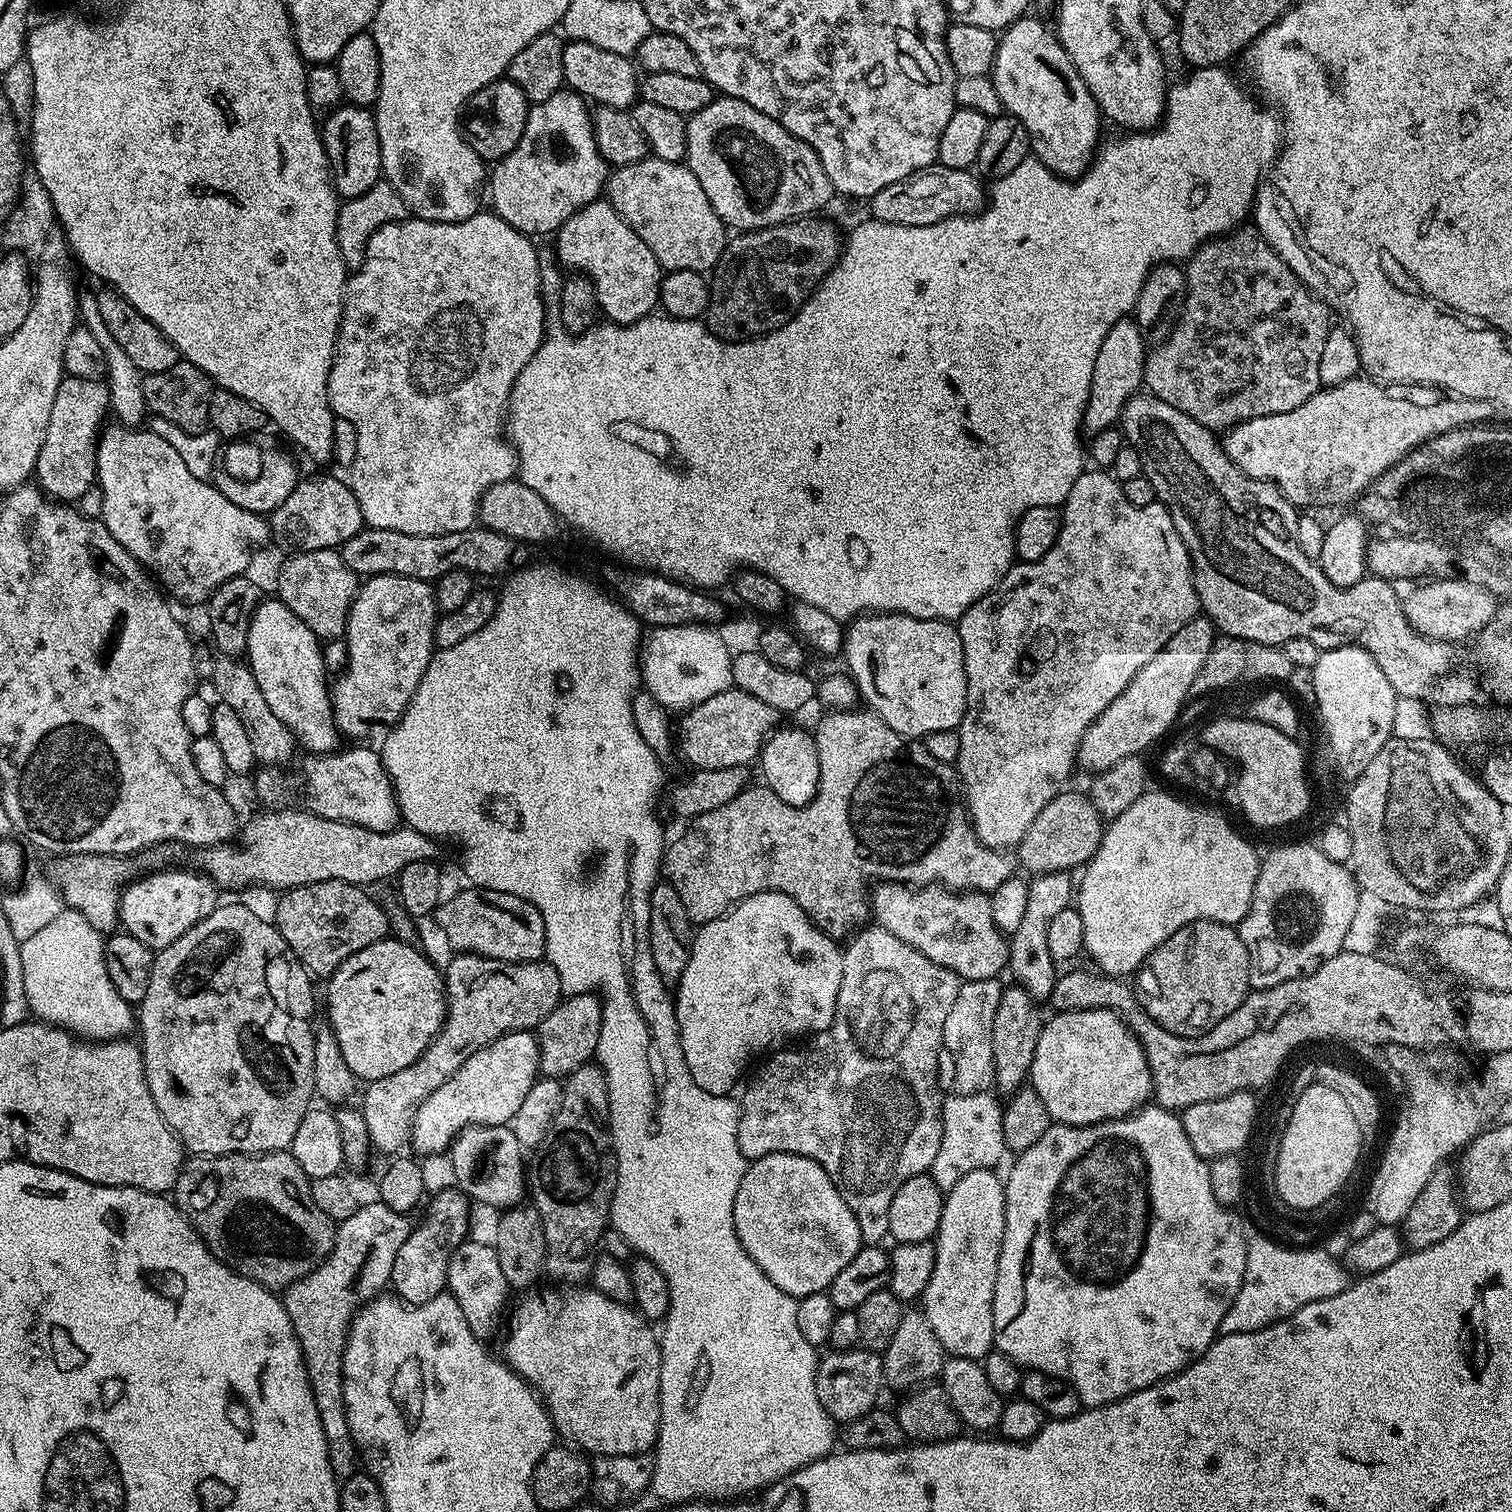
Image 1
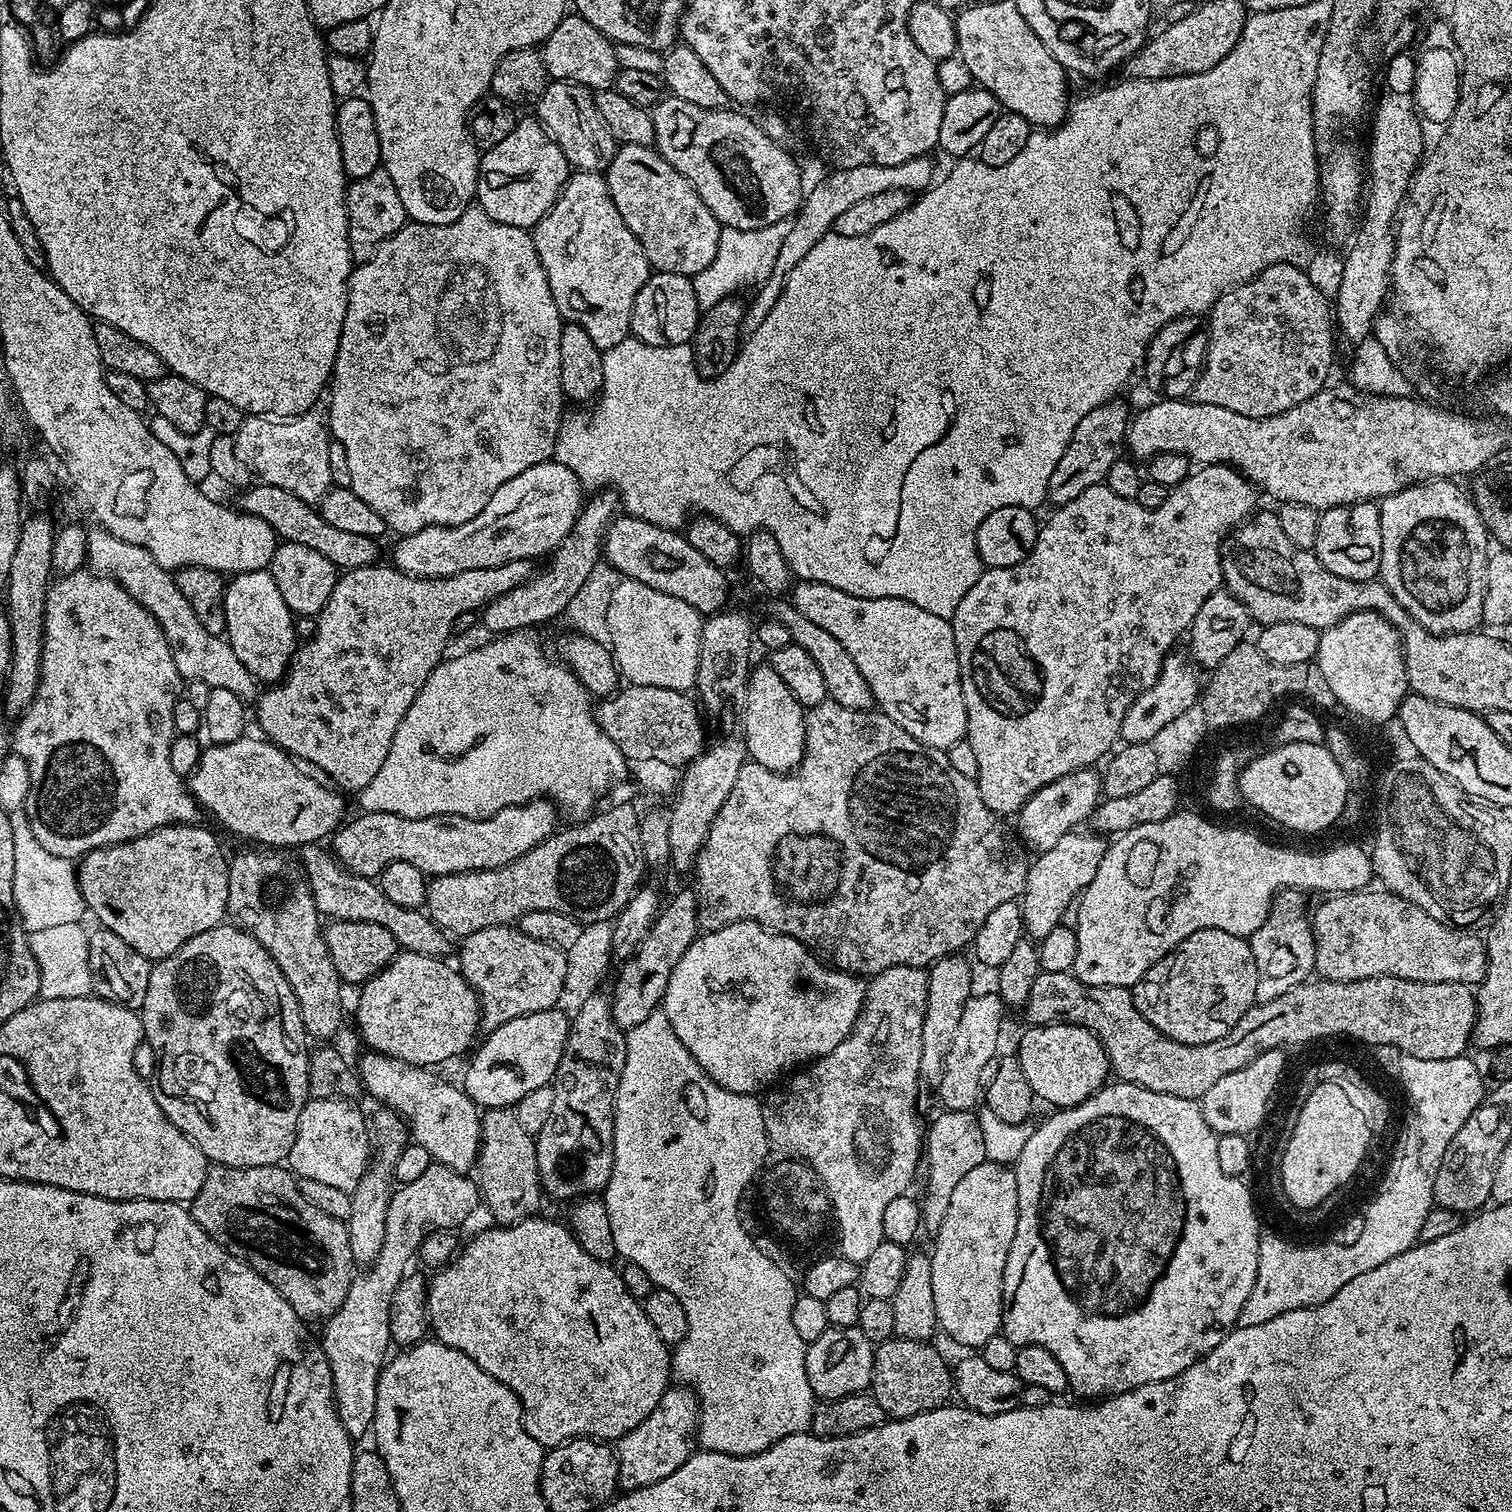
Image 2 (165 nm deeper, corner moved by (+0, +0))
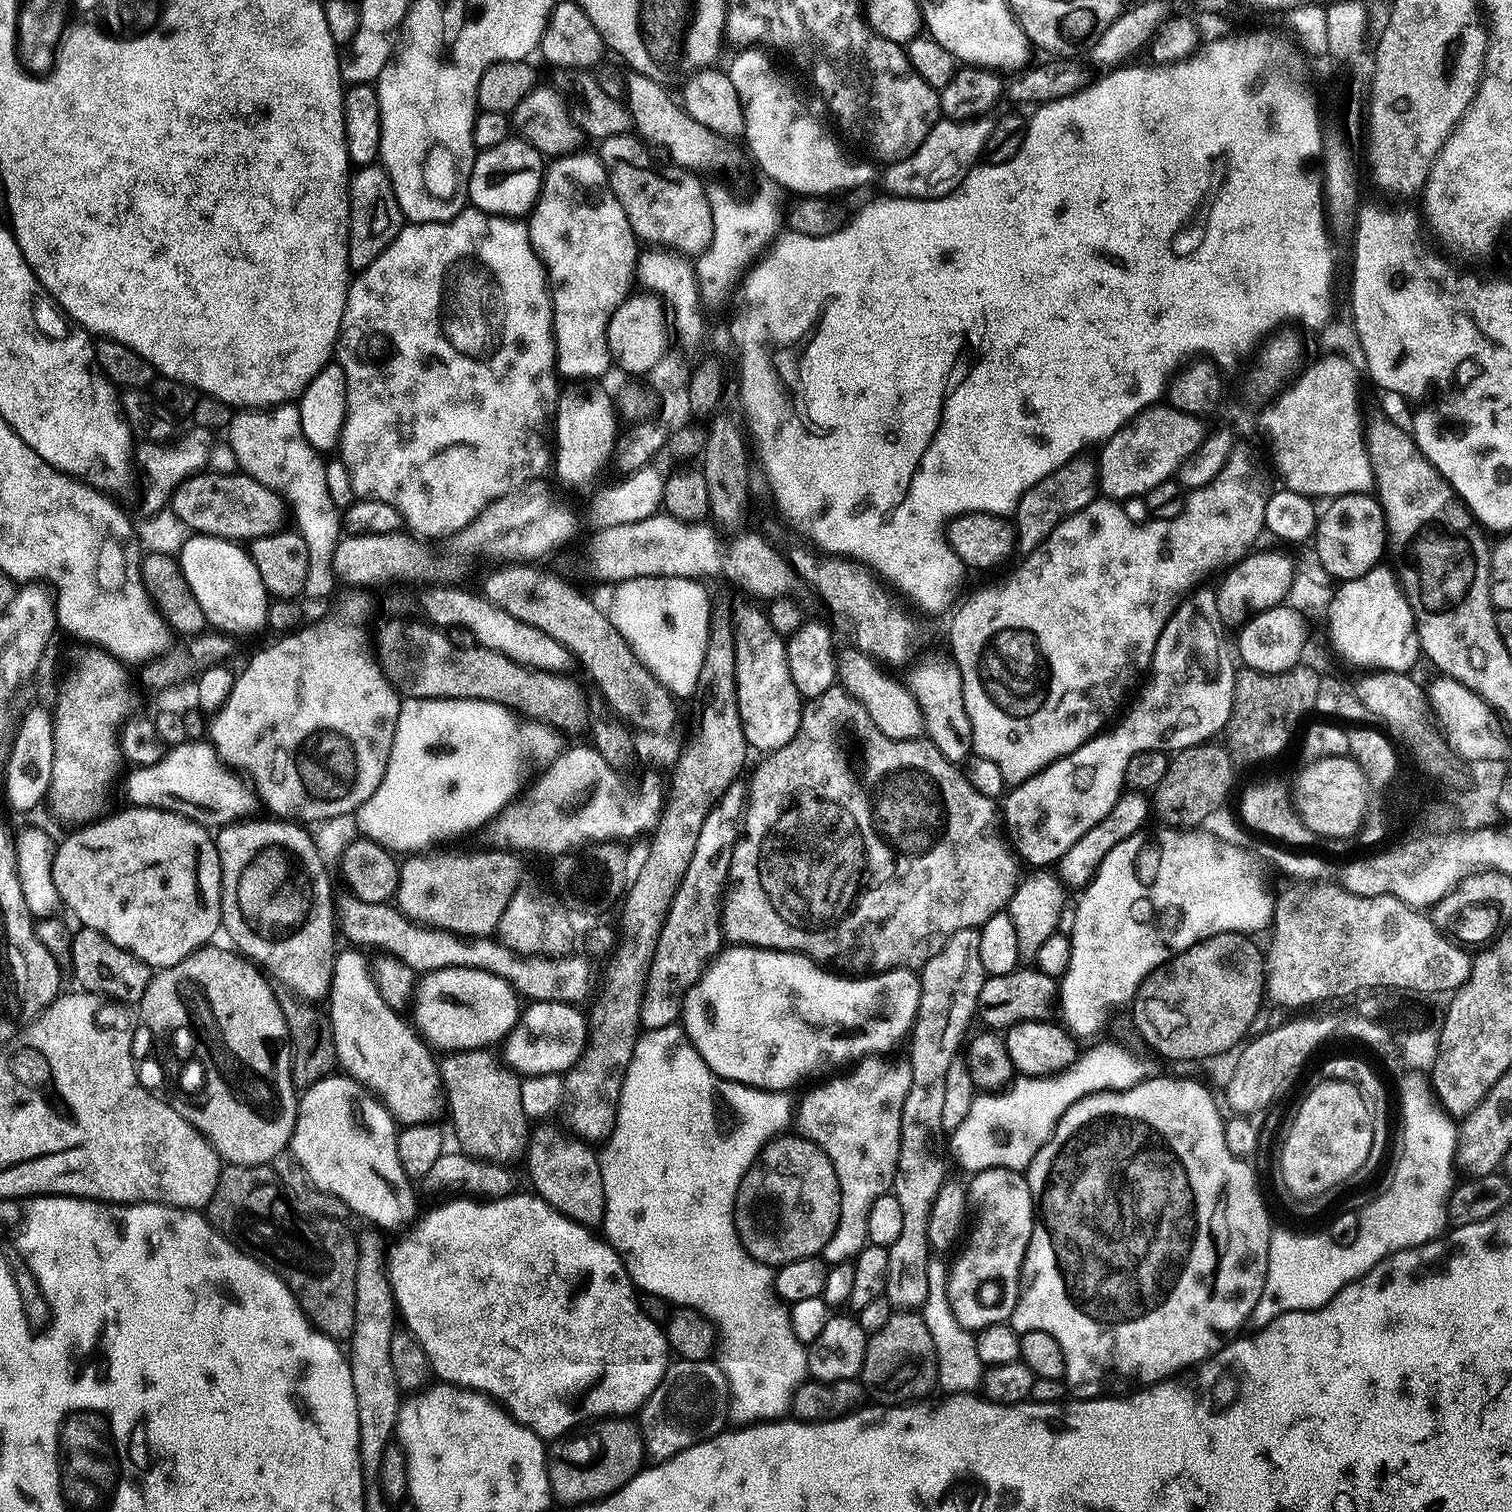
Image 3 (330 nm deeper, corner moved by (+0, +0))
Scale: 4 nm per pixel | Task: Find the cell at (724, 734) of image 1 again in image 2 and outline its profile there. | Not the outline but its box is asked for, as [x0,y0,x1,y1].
[594,684,706,770]

